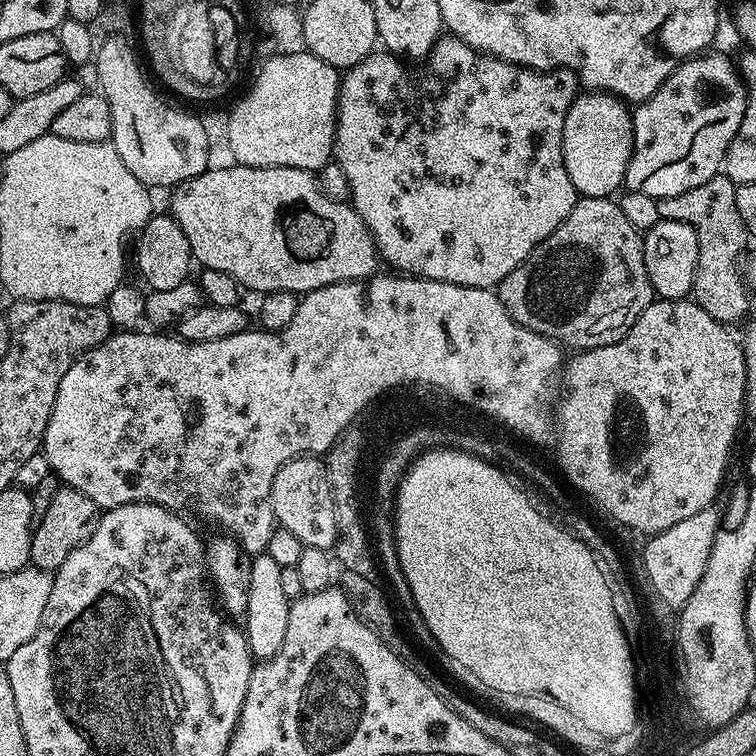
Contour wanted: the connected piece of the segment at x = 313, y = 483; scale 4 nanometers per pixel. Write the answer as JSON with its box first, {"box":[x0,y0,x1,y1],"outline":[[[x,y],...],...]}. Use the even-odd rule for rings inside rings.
{"box":[270,455,336,549],"outline":[[[311,455],[299,456],[286,462],[282,470],[274,474],[270,502],[277,525],[294,534],[294,538],[301,540],[306,548],[335,549],[336,511],[323,459]]]}

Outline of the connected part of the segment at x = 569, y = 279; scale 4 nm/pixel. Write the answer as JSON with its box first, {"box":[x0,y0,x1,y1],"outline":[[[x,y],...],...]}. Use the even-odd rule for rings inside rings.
{"box":[498,196,654,350],"outline":[[[586,196],[577,199],[576,205],[572,207],[570,214],[566,214],[566,218],[558,226],[558,230],[554,230],[554,234],[550,234],[550,238],[543,240],[519,266],[514,270],[510,270],[510,274],[506,274],[506,278],[498,286],[498,295],[502,306],[506,306],[506,310],[519,324],[529,328],[531,332],[537,332],[546,338],[555,340],[561,346],[569,344],[572,350],[587,350],[589,348],[610,346],[627,334],[630,326],[634,326],[634,322],[642,314],[642,310],[646,310],[646,306],[650,306],[654,299],[654,293],[650,286],[650,278],[646,274],[642,233],[634,226],[630,226],[629,220],[626,219],[626,214],[622,214],[620,205],[615,199],[607,196]]]}

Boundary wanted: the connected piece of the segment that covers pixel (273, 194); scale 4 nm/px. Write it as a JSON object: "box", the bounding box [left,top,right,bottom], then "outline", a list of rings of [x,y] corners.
{"box":[170,163,378,294],"outline":[[[229,163],[229,168],[209,167],[207,172],[198,174],[189,180],[183,180],[182,183],[175,185],[172,196],[172,208],[170,214],[182,226],[182,234],[186,234],[186,238],[192,247],[193,261],[201,269],[209,268],[210,270],[222,270],[222,274],[230,274],[230,278],[234,278],[240,283],[241,289],[248,288],[255,294],[263,294],[265,292],[294,292],[303,294],[305,292],[313,292],[319,288],[325,288],[331,284],[338,282],[346,282],[347,280],[366,280],[369,276],[377,275],[378,253],[376,251],[376,243],[370,234],[370,230],[362,222],[362,218],[356,213],[351,203],[335,200],[334,198],[326,198],[326,194],[322,194],[317,177],[313,173],[307,172],[305,168],[255,168],[254,166],[246,166],[245,164]]]}

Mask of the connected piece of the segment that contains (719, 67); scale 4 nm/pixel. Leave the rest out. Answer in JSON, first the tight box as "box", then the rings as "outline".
{"box":[623,51,748,200],"outline":[[[716,51],[685,60],[670,74],[670,78],[666,78],[666,82],[662,82],[662,86],[658,86],[649,100],[635,105],[632,112],[634,146],[623,182],[627,191],[650,194],[655,200],[661,200],[694,190],[694,186],[702,186],[702,182],[721,171],[726,150],[734,134],[738,134],[738,126],[742,126],[742,114],[746,114],[748,90],[740,79],[733,57],[731,60]]]}

